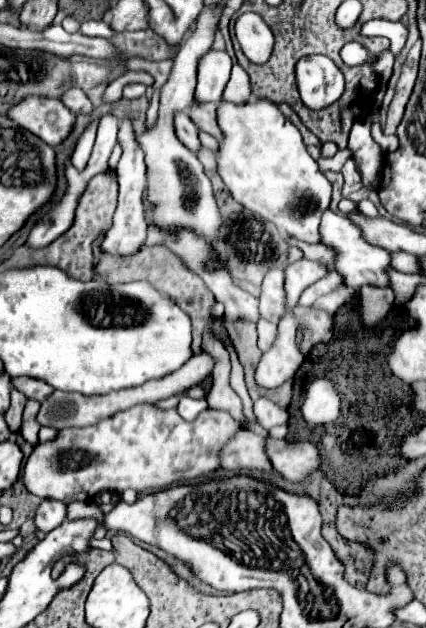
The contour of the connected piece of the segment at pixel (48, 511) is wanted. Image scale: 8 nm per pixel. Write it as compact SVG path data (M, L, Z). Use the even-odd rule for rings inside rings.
M42 500L34 514L34 526L36 530L48 534L54 528L58 528L66 518L66 504L58 500Z

